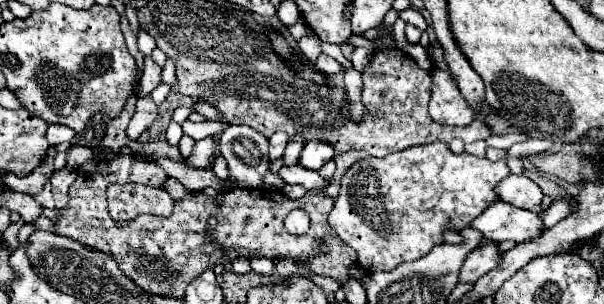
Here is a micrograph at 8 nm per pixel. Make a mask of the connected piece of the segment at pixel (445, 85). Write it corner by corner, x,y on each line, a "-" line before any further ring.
433,69
433,93
429,101
429,115
441,125
467,127
475,119
475,111
467,105
453,75
449,71

